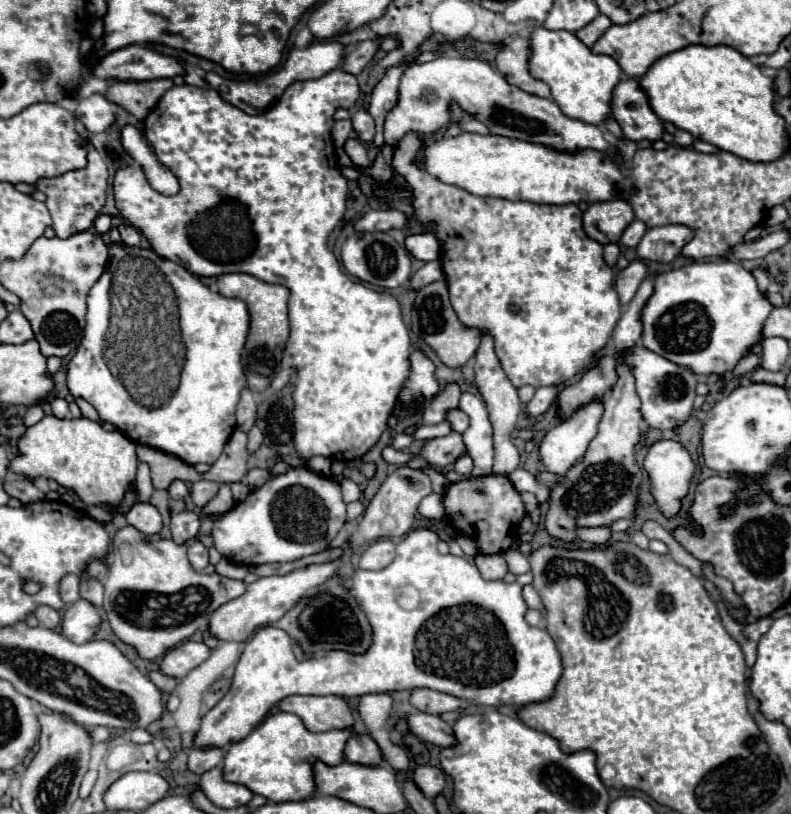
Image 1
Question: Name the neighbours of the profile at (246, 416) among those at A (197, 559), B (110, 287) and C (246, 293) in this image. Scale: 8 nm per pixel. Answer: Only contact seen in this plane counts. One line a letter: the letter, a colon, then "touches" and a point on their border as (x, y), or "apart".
A: apart
B: touches (236, 406)
C: touches (251, 389)

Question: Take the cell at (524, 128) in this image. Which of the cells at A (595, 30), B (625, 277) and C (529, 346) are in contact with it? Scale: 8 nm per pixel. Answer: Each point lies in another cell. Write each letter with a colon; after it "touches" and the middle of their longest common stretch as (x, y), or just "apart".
A: apart
B: apart
C: touches (406, 135)

